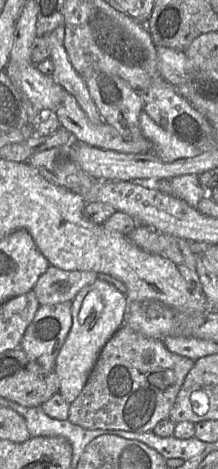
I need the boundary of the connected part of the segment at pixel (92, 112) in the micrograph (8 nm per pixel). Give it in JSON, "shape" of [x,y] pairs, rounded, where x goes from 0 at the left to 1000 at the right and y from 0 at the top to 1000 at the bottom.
{"shape":[[[271,55],[266,64],[252,62],[202,79],[225,100],[225,126],[248,139],[234,160],[243,171],[344,209],[422,262],[472,262],[477,258],[408,200],[385,166],[339,147],[294,102],[294,55]]]}

